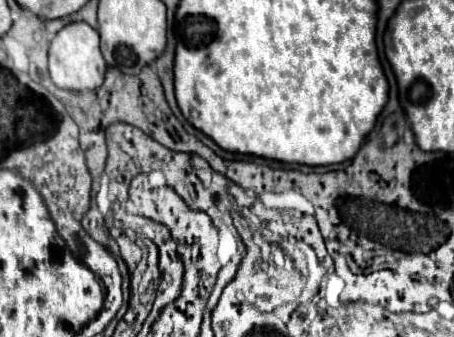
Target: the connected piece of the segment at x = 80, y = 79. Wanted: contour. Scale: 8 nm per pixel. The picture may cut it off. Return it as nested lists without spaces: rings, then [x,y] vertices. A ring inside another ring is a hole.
[[[82,21],[70,23],[62,31],[58,31],[50,43],[48,61],[50,61],[50,77],[54,85],[60,89],[84,91],[84,89],[96,89],[104,83],[106,61],[100,53],[100,35],[88,23]]]

